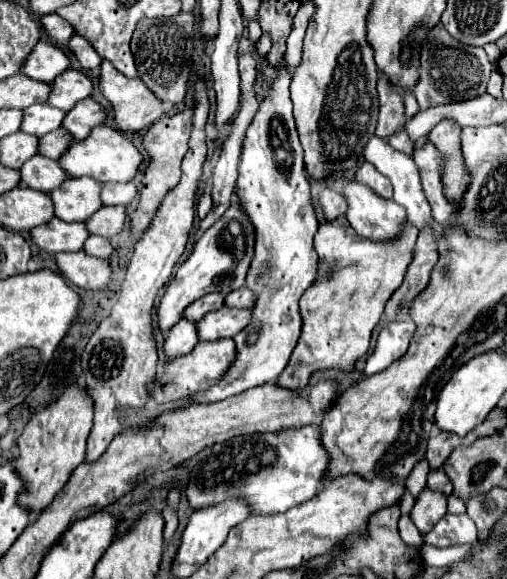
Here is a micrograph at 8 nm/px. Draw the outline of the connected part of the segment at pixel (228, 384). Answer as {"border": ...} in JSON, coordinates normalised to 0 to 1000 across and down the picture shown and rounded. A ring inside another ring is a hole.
{"border":[[[558,102],[546,126],[546,140],[535,147],[499,212],[487,223],[467,309],[471,347],[483,368],[491,371],[495,385],[503,389],[503,444],[495,451],[483,485],[483,492],[507,509],[499,554],[491,565],[483,565],[471,579],[460,582],[460,589],[467,585],[467,613],[452,641],[436,651],[436,658],[428,658],[420,668],[404,675],[373,682],[369,689],[321,696],[306,706],[243,703],[243,741],[290,737],[325,710],[357,706],[381,696],[424,696],[471,682],[495,668],[538,661],[570,627],[574,606],[582,603],[582,592],[594,575],[590,513],[625,478],[629,444],[617,430],[617,409],[625,402],[629,385],[613,358],[598,257],[574,195],[574,130],[562,123]]]}

